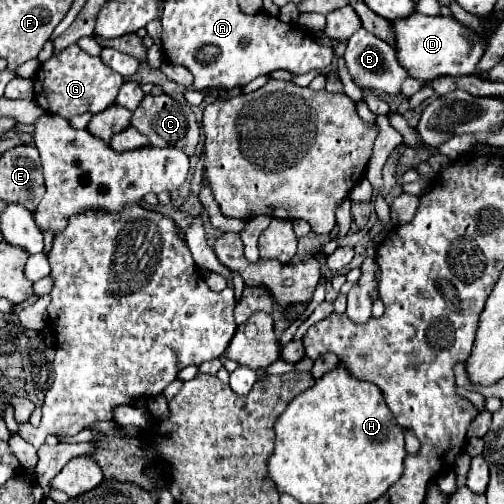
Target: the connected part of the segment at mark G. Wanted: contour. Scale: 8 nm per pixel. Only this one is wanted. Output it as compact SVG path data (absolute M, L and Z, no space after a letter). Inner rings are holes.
M70 45L60 55L50 57L40 65L40 79L36 79L36 103L54 115L70 119L74 115L92 113L98 115L116 103L116 93L124 83L116 71L108 69L100 57L92 57L84 53L78 45Z

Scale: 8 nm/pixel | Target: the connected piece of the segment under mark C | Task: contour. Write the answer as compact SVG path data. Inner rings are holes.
M146 95L142 105L132 115L132 127L136 127L142 135L146 135L152 147L176 147L176 149L182 149L188 157L194 155L194 149L200 137L200 129L192 109L188 105L176 103L168 95L158 95L158 97Z

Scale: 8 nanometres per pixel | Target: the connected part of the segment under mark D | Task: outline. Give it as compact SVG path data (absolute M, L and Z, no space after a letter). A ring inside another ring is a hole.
M412 13L412 17L406 17L404 21L392 21L392 29L396 59L410 77L422 83L436 77L472 75L486 49L486 43L480 37L452 17L428 17L422 13Z

